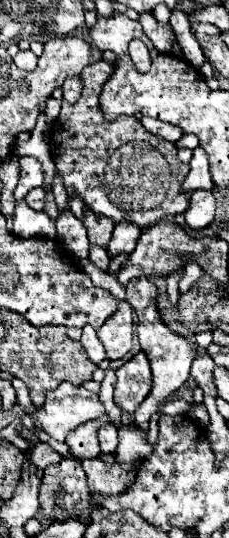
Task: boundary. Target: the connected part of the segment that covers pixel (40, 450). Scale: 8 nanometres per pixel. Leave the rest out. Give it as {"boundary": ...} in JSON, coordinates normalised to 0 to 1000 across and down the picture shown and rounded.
{"boundary":[[[170,823],[144,835],[127,835],[118,842],[127,842],[127,853],[162,864],[162,872],[197,872],[205,864],[266,857],[266,846],[249,838],[231,838],[205,823]]]}

